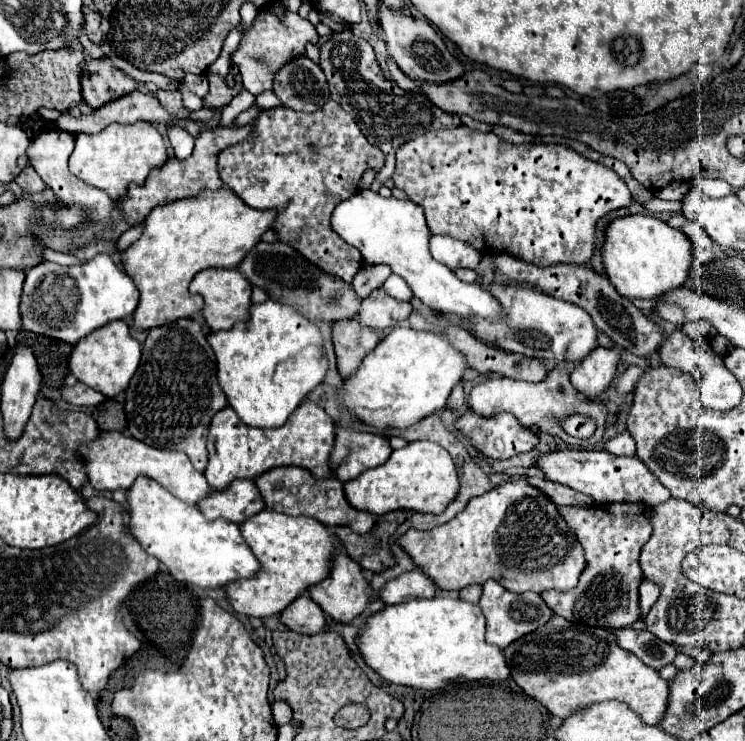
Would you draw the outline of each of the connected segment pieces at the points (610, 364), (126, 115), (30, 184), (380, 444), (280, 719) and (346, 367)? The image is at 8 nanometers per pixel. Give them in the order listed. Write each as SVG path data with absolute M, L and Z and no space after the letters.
M598 345L584 361L576 363L570 381L578 391L590 397L600 397L612 385L618 371L618 361L620 361L618 347L606 349Z
M132 91L126 97L106 103L104 107L92 111L90 115L72 117L68 111L56 119L56 127L68 133L100 133L110 123L134 123L134 121L148 121L148 123L172 123L176 121L166 113L166 109L158 103L158 99L150 93Z
M28 165L26 169L22 169L22 173L14 179L20 187L22 187L22 191L26 191L26 193L40 193L40 191L44 191L44 181L40 179L40 175Z
M336 429L336 443L330 453L332 473L342 481L356 479L366 469L388 461L392 449L388 439L372 433L356 433L352 429Z
M274 701L272 705L273 719L276 725L286 725L292 720L292 710L286 701Z
M356 319L338 321L332 325L332 345L336 353L338 373L342 377L350 377L360 361L376 347L378 335L374 329L360 325Z

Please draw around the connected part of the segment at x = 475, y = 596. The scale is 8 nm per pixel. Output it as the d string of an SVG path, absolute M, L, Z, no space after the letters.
M470 585L470 587L466 587L466 589L460 591L460 599L470 601L470 603L478 603L480 595L482 595L482 587L480 585Z

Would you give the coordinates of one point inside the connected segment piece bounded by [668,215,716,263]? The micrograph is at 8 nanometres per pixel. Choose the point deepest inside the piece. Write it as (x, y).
(703, 246)

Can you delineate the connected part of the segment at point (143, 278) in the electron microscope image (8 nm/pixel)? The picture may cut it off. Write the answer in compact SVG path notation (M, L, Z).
M230 189L200 191L194 197L178 199L178 201L154 207L144 221L144 231L140 239L122 253L124 273L132 277L132 281L136 283L140 291L140 303L132 315L132 327L140 331L150 331L154 327L164 327L176 319L192 317L194 313L198 313L204 301L200 295L192 297L188 293L188 285L194 279L194 275L208 267L234 269L244 259L244 255L252 249L252 245L260 241L262 233L268 231L274 217L276 217L276 211L256 211L244 205L244 201L240 201L240 197L236 197Z

